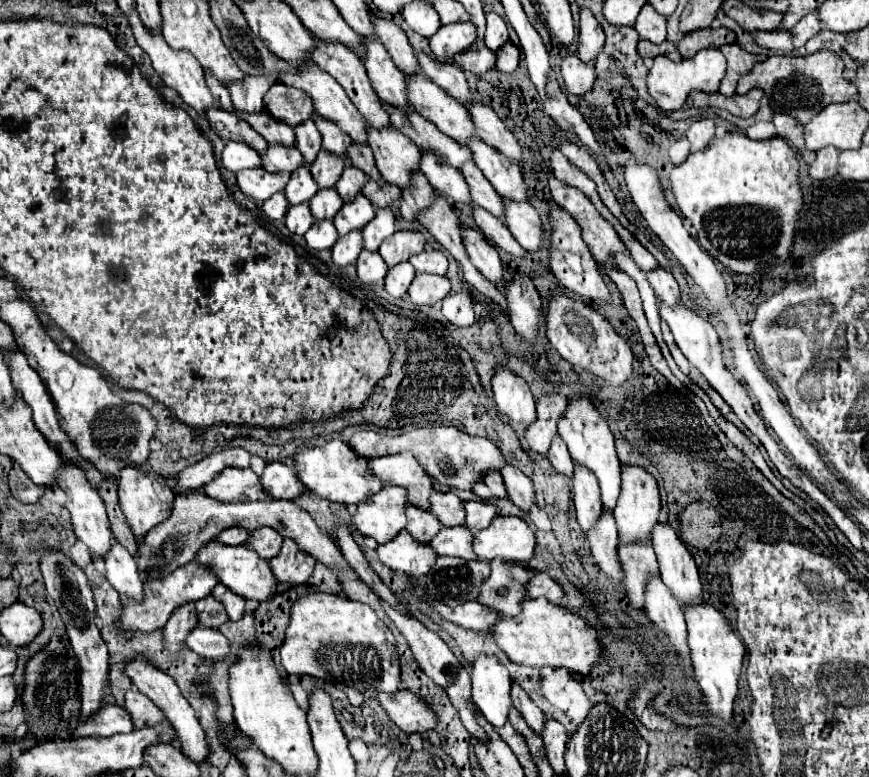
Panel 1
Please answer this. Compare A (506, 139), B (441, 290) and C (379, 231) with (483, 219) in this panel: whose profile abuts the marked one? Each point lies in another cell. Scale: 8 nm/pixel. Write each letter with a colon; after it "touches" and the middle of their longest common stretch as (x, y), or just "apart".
A: apart
B: apart
C: apart

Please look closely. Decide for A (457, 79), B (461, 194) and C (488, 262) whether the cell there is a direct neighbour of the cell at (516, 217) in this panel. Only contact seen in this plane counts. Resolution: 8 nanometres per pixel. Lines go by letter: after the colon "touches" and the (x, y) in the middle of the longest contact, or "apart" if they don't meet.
A: apart
B: apart
C: apart

